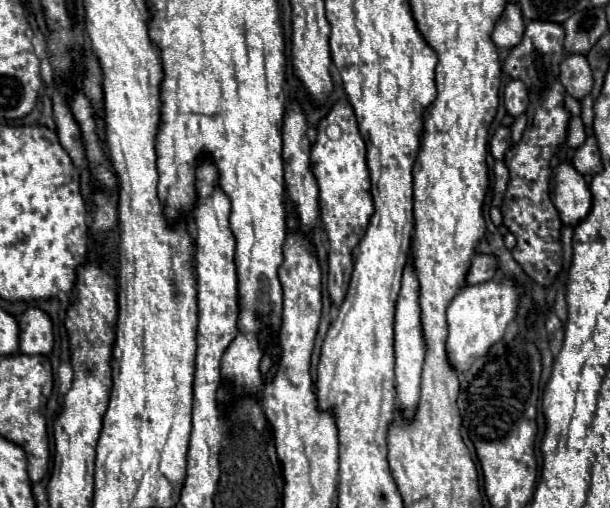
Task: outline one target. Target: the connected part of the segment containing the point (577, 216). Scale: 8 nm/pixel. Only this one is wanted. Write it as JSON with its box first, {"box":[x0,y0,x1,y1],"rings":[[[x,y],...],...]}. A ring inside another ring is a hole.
{"box":[551,161,591,225],"rings":[[[561,161],[553,171],[551,199],[559,209],[561,221],[577,225],[591,209],[591,193],[583,175],[569,163]]]}

